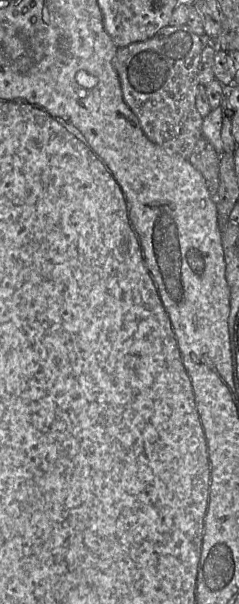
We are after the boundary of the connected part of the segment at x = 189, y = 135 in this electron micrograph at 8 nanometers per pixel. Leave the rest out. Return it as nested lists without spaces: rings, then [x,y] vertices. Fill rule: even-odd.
[[[185,24],[167,25],[153,37],[119,47],[114,57],[123,99],[153,143],[167,152],[188,160],[197,141],[202,137],[203,117],[196,109],[198,68],[201,52],[208,42]]]

